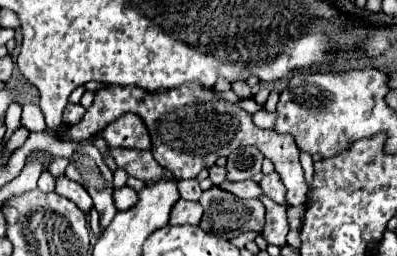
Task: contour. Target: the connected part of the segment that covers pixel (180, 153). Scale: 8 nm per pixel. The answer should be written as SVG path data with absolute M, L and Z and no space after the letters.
M185 84L181 88L173 88L159 94L151 94L133 86L107 86L105 90L99 90L95 94L95 102L87 108L83 120L73 126L67 126L61 136L63 140L89 140L127 112L137 114L145 122L151 134L153 158L175 178L195 178L203 168L213 166L217 158L229 156L235 148L255 146L263 152L265 158L269 158L275 164L275 170L279 172L287 188L287 202L291 206L305 204L307 184L303 180L303 168L299 164L299 152L293 136L257 128L251 122L251 114L241 110L237 104L223 102L211 96L211 92L201 84Z

